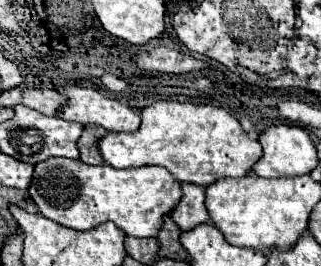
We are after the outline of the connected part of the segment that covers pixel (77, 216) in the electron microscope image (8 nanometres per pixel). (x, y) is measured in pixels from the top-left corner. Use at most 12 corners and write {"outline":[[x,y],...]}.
{"outline":[[53,157],[31,199],[47,219],[157,237],[181,201],[163,167]]}

